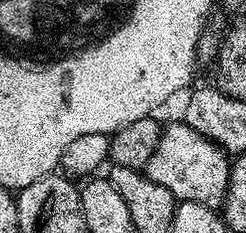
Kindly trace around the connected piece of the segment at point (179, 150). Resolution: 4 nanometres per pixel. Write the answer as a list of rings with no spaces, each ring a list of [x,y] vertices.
[[[177,123],[163,126],[160,142],[154,155],[150,155],[146,172],[154,183],[166,187],[166,191],[175,195],[177,202],[193,201],[219,210],[223,206],[224,196],[228,190],[229,168],[229,154],[219,145],[198,135],[198,131],[194,131],[189,125]]]

